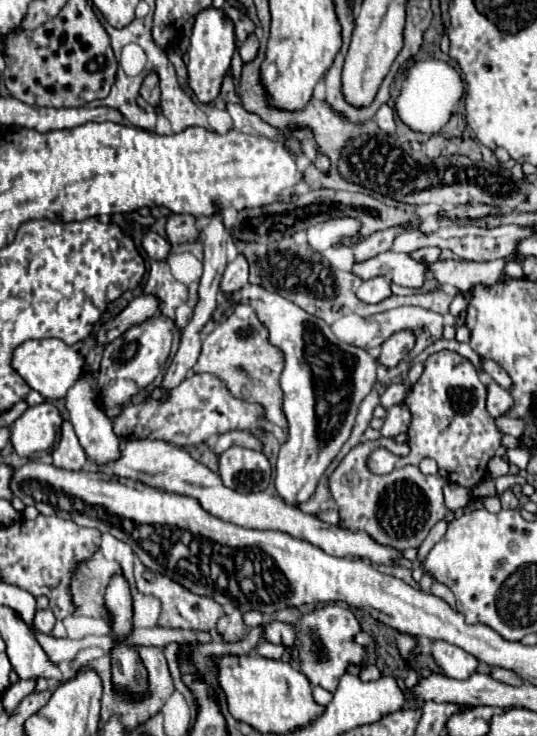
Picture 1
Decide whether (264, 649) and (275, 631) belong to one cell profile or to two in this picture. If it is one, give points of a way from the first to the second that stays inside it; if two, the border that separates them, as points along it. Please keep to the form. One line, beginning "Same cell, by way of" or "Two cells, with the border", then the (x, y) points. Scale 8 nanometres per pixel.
Two cells, with the border (263, 641), (285, 646), (285, 649)

